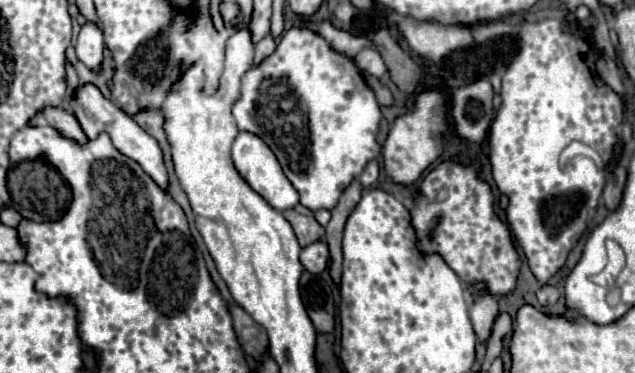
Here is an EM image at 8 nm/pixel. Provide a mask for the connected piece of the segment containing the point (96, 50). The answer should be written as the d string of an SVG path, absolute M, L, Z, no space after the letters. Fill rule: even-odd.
M85 22L81 26L81 32L79 32L79 38L77 38L75 50L77 50L77 58L85 66L89 66L91 70L99 70L99 64L103 60L105 44L103 44L101 28L95 22Z

